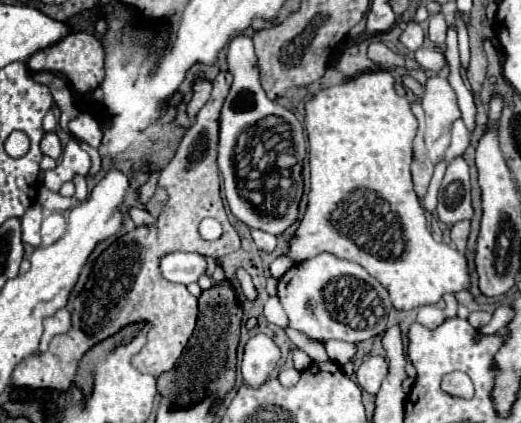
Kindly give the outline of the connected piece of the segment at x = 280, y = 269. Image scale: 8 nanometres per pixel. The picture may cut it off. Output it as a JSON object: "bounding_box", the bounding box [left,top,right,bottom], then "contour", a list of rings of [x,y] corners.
{"bounding_box":[271,255,295,279],"contour":[[[281,255],[281,257],[277,257],[273,263],[271,263],[271,275],[275,277],[275,279],[279,279],[279,277],[283,277],[291,267],[289,265],[293,265],[295,261],[291,259],[291,257],[287,257],[287,255]]]}

